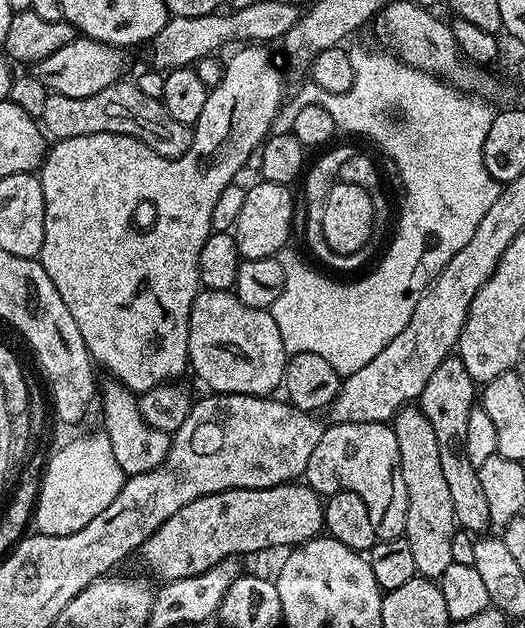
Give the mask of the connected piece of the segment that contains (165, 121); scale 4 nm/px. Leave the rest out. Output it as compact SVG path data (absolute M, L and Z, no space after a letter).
M122 81L107 89L99 89L99 93L92 97L63 97L51 93L39 123L53 141L87 137L91 133L119 133L143 141L143 145L168 159L177 159L193 144L193 127L175 121L159 99L144 95L133 81Z

